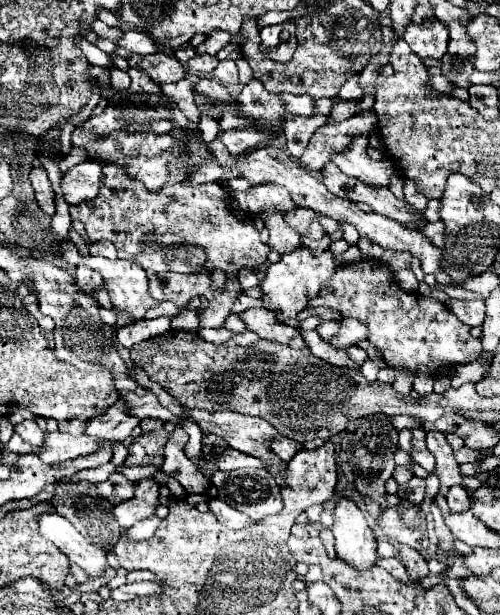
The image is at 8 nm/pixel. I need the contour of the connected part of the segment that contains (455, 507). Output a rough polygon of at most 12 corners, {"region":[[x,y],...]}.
{"region":[[451,486],[447,504],[451,512],[469,510],[469,494],[463,486]]}

